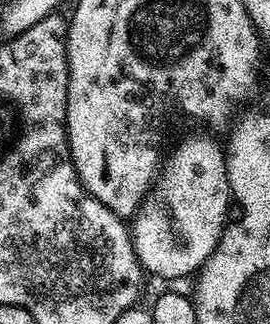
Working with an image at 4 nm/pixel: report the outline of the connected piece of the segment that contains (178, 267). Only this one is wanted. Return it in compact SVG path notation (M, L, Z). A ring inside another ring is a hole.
M191 139L181 144L168 163L166 160L157 186L140 205L139 212L133 218L133 240L137 259L150 276L152 273L153 276L161 279L198 274L209 259L209 255L213 255L224 229L229 224L227 212L230 209L233 209L233 198L224 150L220 146L218 149L205 139Z

